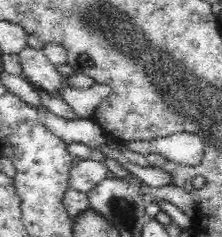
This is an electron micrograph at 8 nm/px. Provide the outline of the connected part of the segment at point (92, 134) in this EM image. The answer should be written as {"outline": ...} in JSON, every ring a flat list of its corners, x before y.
{"outline":[[42,105,37,111,46,129,66,143,84,143,92,150,101,149,105,144,104,131,92,119,63,119,49,113]]}

